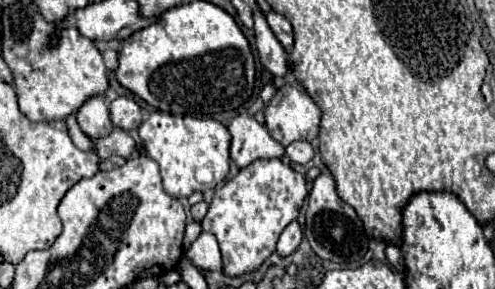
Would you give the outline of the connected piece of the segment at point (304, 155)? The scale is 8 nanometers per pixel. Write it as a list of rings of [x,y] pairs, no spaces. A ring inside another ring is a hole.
[[[296,141],[286,147],[286,157],[294,163],[308,163],[314,157],[314,147],[308,141]]]

